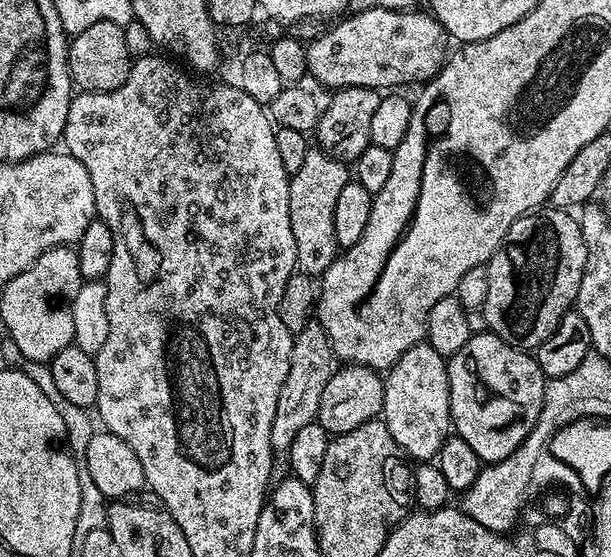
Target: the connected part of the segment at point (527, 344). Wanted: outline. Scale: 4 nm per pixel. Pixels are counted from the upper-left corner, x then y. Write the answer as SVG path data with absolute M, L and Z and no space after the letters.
M551 207L526 213L512 224L506 239L497 247L487 266L490 288L486 290L483 311L489 330L515 349L534 351L543 341L550 339L550 335L554 335L554 327L558 327L562 315L575 306L586 267L586 243L582 239L579 220L571 212Z

